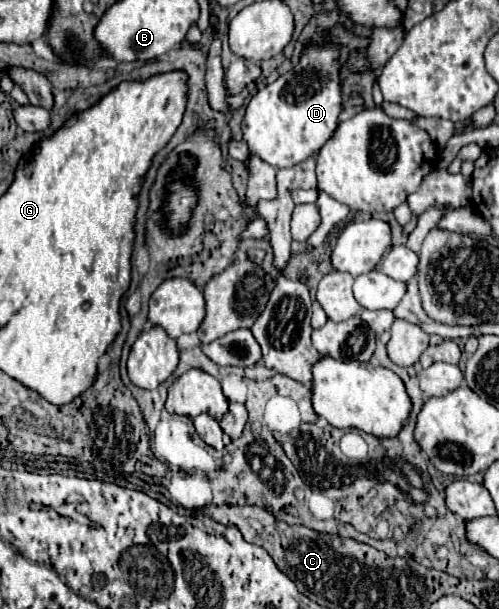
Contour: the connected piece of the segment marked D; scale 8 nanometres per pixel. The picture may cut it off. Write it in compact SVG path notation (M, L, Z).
M327 31L323 43L307 43L301 59L275 83L257 91L243 117L243 139L249 151L273 167L291 169L309 159L333 137L343 111L343 87L339 73L341 43L333 43Z

